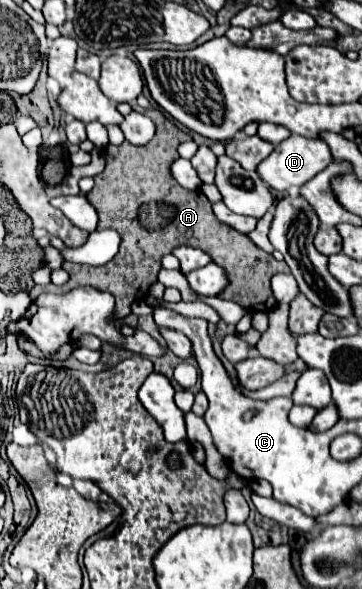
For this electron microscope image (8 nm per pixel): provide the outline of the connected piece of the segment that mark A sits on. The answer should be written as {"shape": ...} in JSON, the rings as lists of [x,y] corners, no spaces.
{"shape":[[[133,105],[133,111],[141,111],[143,115],[149,115],[151,121],[155,121],[157,133],[155,137],[143,145],[143,147],[135,147],[131,143],[121,143],[121,145],[107,145],[103,149],[105,155],[105,171],[95,175],[95,187],[91,193],[87,193],[89,203],[95,207],[97,215],[99,215],[99,223],[97,229],[115,229],[121,235],[121,247],[119,253],[103,267],[89,267],[89,265],[75,265],[75,263],[65,263],[63,269],[69,273],[69,281],[65,285],[59,285],[57,289],[49,289],[48,292],[45,287],[35,285],[30,291],[32,300],[35,300],[40,294],[47,293],[67,293],[79,285],[91,285],[99,291],[109,291],[115,297],[115,319],[123,319],[131,313],[131,303],[135,301],[143,301],[149,295],[149,287],[157,281],[157,273],[161,269],[161,257],[171,253],[175,247],[179,245],[191,245],[191,247],[199,247],[205,253],[211,255],[213,263],[217,263],[219,267],[225,269],[229,285],[227,289],[223,289],[223,293],[219,293],[221,299],[227,301],[235,301],[241,307],[249,309],[249,311],[263,311],[269,313],[275,307],[275,297],[271,291],[271,277],[275,273],[289,273],[287,263],[285,261],[277,261],[273,255],[265,253],[263,249],[259,249],[247,235],[231,229],[229,225],[223,225],[221,221],[215,219],[213,211],[211,211],[211,203],[209,199],[201,193],[201,191],[189,191],[183,189],[179,183],[175,183],[171,179],[169,173],[169,165],[171,161],[175,161],[179,157],[177,147],[179,143],[191,139],[187,133],[183,133],[179,127],[175,127],[175,123],[171,123],[159,109],[141,109],[137,105]]]}

